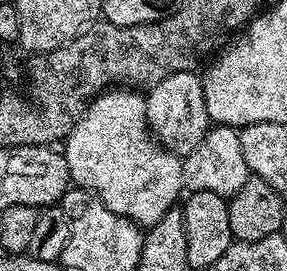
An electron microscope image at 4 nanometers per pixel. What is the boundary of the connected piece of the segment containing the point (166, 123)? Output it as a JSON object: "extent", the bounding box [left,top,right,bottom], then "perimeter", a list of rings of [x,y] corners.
{"extent":[145,71,211,155],"perimeter":[[[193,71],[176,73],[152,86],[145,97],[145,122],[157,144],[170,153],[188,155],[195,151],[211,128],[207,107],[203,103],[201,77]]]}

